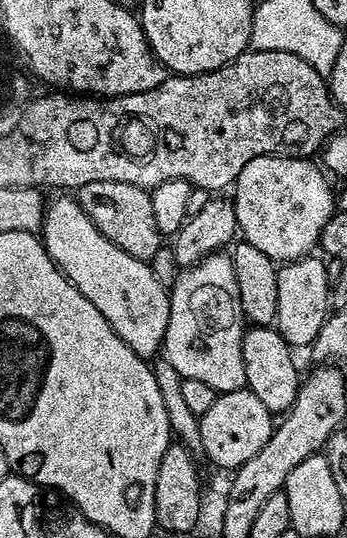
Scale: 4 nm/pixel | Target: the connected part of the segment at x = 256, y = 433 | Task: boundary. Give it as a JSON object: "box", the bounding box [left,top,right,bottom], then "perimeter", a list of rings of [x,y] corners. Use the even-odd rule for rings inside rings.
{"box":[199,389,274,469],"perimeter":[[[247,389],[217,394],[214,405],[199,416],[202,433],[202,455],[213,463],[216,469],[235,469],[246,465],[266,441],[270,441],[274,430],[274,415]]]}

